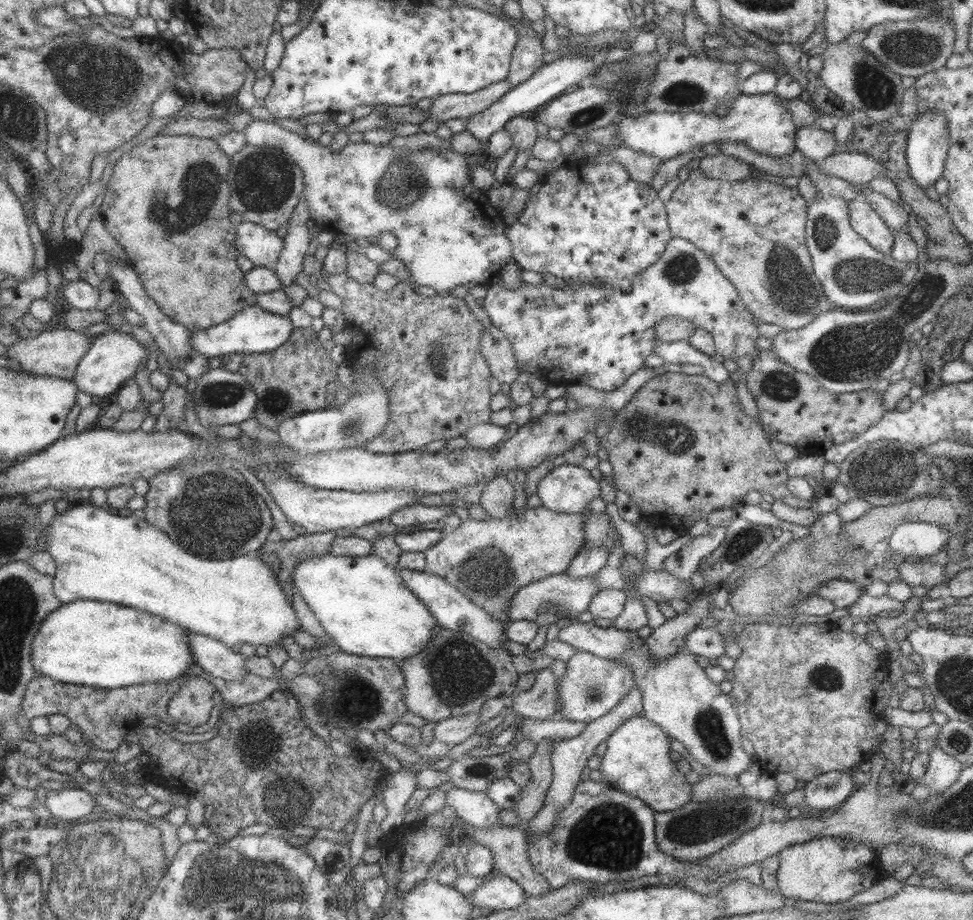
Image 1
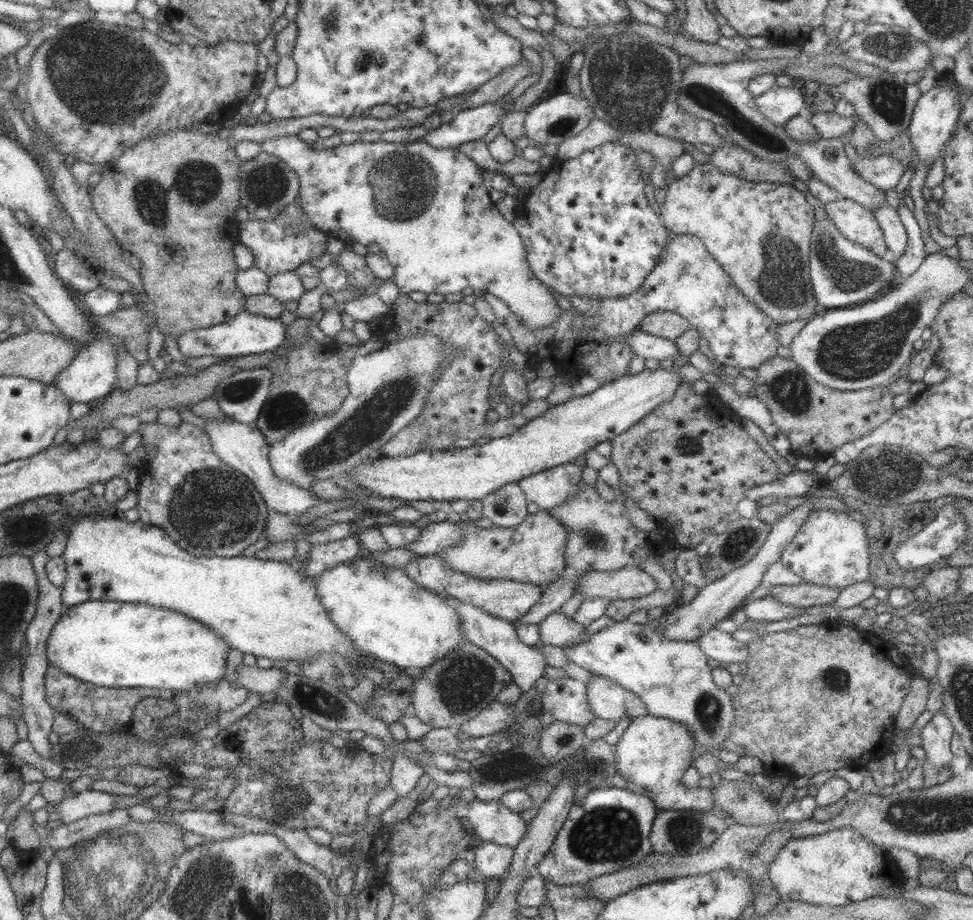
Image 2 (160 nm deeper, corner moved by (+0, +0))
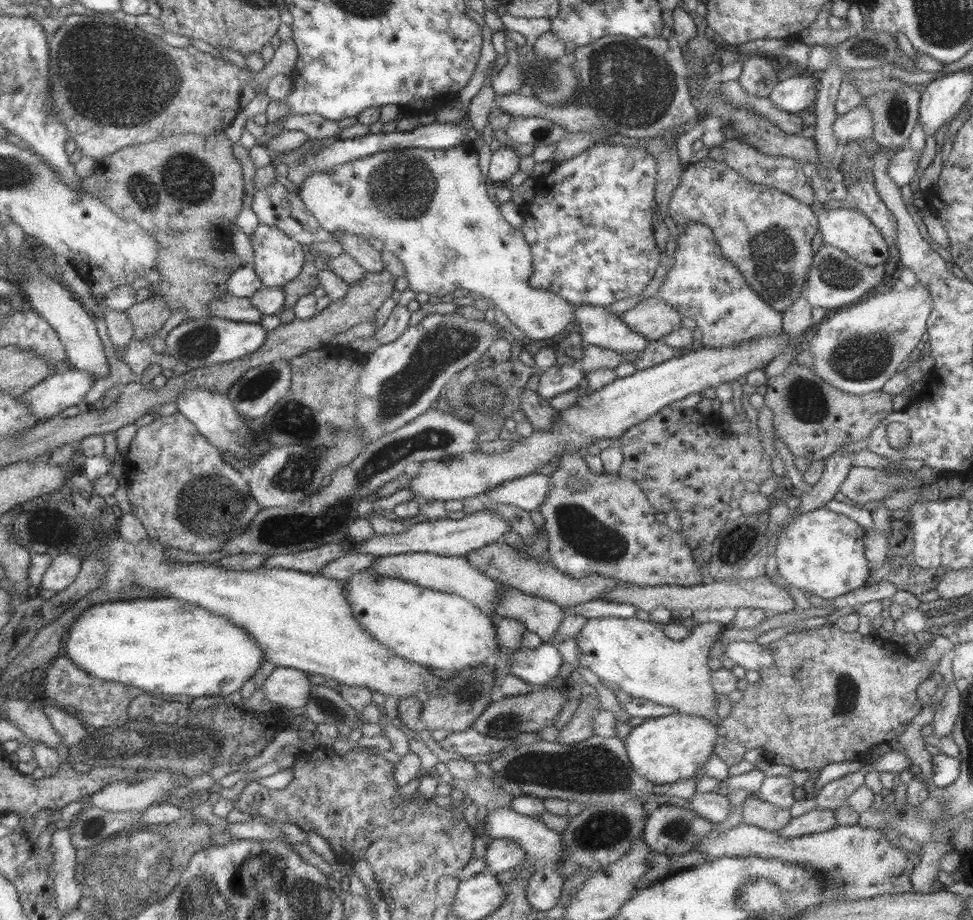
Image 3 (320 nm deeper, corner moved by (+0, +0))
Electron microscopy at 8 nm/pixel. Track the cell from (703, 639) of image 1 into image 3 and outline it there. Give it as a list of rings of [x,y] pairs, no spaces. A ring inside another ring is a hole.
[[[729,642],[722,649],[722,656],[745,670],[759,673],[773,665],[773,656],[769,654],[769,650],[753,642]]]

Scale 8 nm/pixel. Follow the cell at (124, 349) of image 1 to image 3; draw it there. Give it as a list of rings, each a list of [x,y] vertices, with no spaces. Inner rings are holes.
[[[71,365],[71,369],[53,372],[32,386],[20,396],[20,400],[28,404],[28,410],[35,418],[44,421],[59,415],[67,406],[80,406],[81,398],[96,379]]]

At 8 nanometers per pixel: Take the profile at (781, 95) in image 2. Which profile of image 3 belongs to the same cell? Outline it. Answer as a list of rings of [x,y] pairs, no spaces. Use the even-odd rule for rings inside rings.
[[[805,72],[801,75],[793,75],[787,79],[777,81],[767,97],[781,110],[798,113],[814,102],[817,88],[818,75]]]

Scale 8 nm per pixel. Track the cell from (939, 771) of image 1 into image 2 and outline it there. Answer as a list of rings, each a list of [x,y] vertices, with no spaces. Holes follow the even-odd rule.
[[[943,710],[935,712],[932,718],[920,729],[921,744],[927,762],[938,773],[941,768],[949,766],[952,754],[950,740],[954,733],[951,721]]]

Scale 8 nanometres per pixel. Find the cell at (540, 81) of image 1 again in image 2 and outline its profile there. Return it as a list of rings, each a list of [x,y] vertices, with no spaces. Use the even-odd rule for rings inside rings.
[[[502,99],[454,113],[453,118],[437,128],[427,129],[420,138],[431,147],[456,148],[468,141],[482,139],[484,134],[505,116],[507,105]]]

